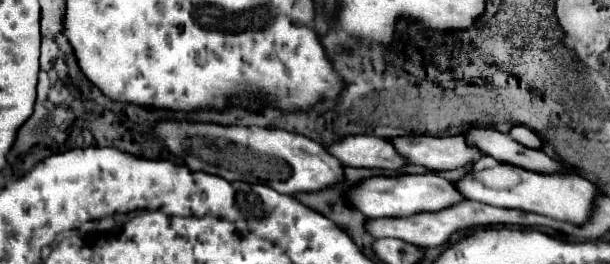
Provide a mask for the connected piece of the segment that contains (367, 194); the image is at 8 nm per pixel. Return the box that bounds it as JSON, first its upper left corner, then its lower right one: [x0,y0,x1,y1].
[348,175,466,219]

